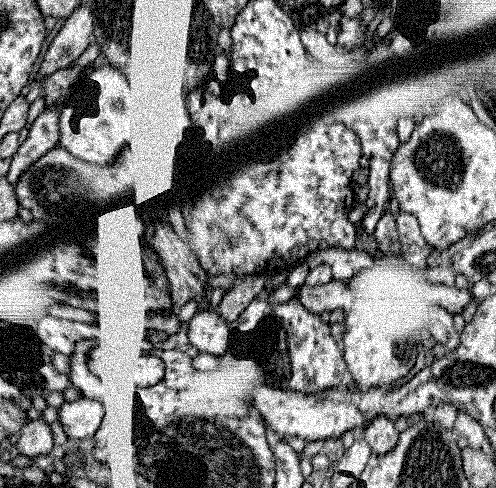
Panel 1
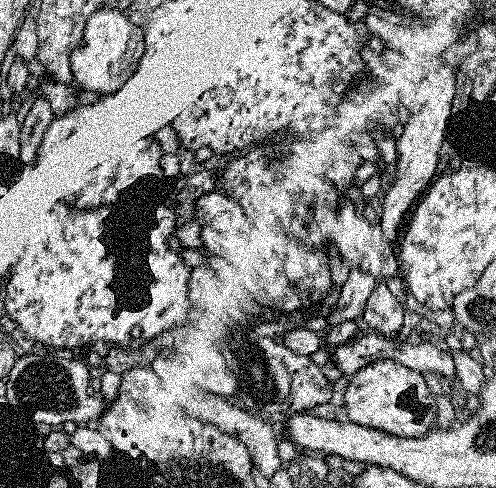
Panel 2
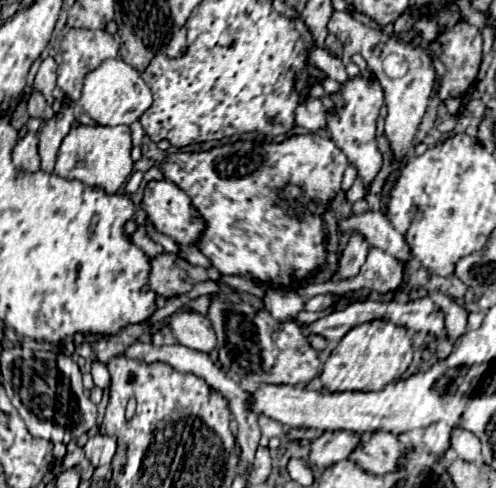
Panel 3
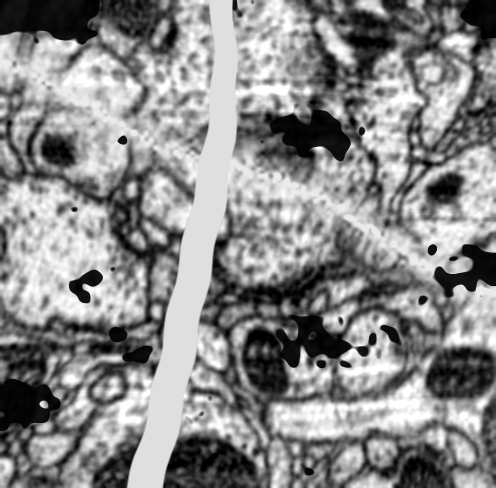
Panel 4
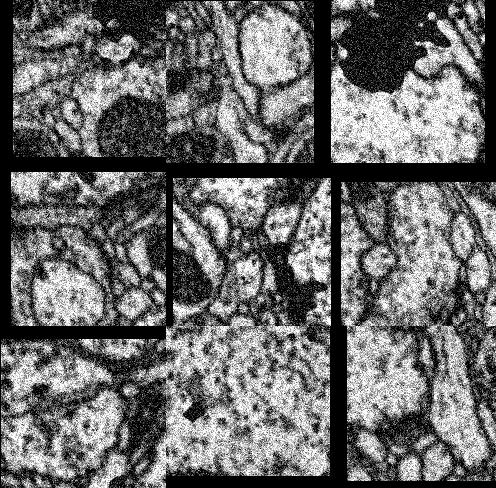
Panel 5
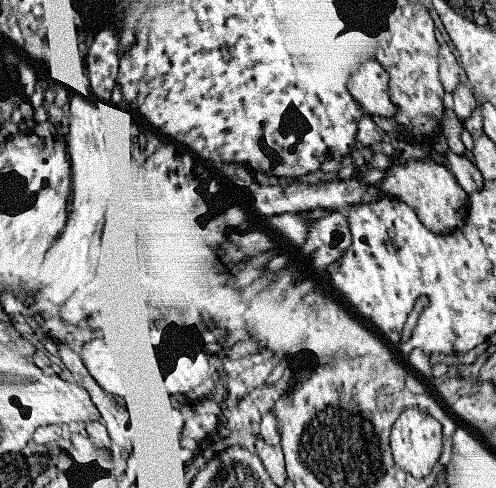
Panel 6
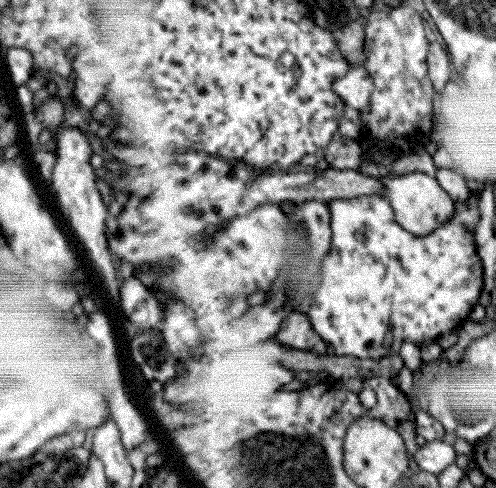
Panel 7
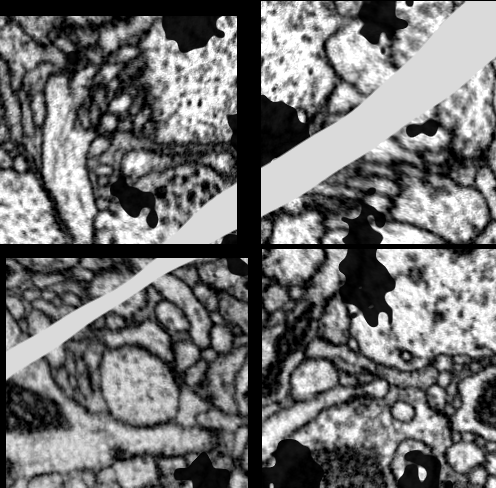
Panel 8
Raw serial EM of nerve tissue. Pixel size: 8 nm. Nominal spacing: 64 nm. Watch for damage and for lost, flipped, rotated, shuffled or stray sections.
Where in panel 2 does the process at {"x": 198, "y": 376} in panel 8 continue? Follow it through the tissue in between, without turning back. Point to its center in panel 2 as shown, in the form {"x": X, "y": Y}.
{"x": 331, "y": 373}

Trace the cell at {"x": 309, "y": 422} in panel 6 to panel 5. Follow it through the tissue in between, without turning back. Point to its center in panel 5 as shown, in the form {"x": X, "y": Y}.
{"x": 140, "y": 128}

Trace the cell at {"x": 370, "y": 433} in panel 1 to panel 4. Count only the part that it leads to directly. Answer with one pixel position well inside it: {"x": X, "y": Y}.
{"x": 381, "y": 454}

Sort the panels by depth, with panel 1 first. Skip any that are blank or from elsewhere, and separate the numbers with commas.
1, 4, 3, 2, 8, 6, 7, 5

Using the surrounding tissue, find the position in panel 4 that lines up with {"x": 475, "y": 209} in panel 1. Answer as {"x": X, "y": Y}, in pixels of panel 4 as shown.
{"x": 475, "y": 224}

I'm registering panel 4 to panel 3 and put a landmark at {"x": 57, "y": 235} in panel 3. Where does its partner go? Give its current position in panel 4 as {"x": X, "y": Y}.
{"x": 57, "y": 230}

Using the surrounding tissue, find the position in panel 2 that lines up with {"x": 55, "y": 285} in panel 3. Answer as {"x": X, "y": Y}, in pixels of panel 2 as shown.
{"x": 88, "y": 299}

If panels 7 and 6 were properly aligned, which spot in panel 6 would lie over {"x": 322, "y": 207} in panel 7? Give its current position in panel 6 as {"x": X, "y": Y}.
{"x": 344, "y": 214}

